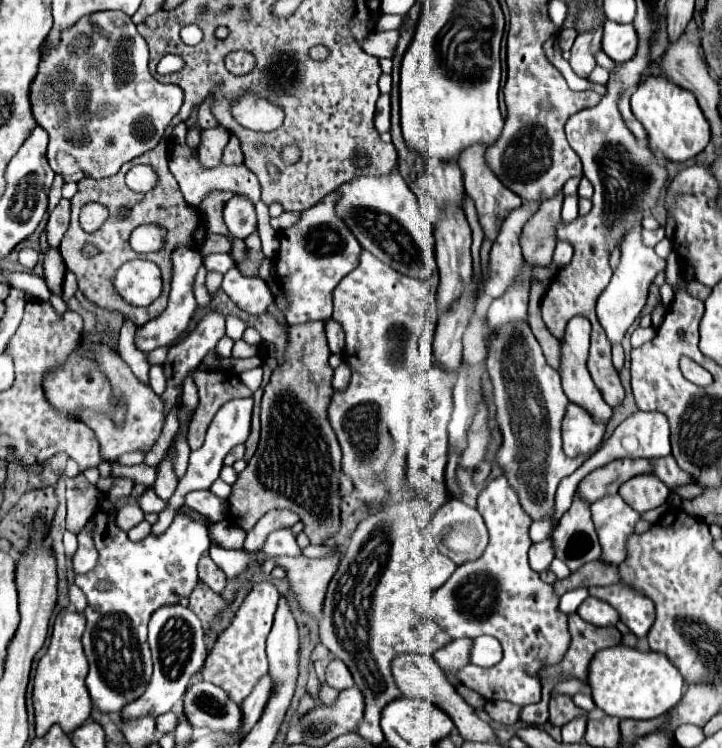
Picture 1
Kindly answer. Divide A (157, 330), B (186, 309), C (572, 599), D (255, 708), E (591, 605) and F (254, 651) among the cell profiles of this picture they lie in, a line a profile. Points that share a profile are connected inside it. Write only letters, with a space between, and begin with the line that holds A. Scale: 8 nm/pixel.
A B
C
D
E
F

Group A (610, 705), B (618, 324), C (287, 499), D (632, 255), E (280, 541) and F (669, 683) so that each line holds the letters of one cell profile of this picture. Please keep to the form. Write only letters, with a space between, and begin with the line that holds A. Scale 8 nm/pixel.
A F
B D
C
E

